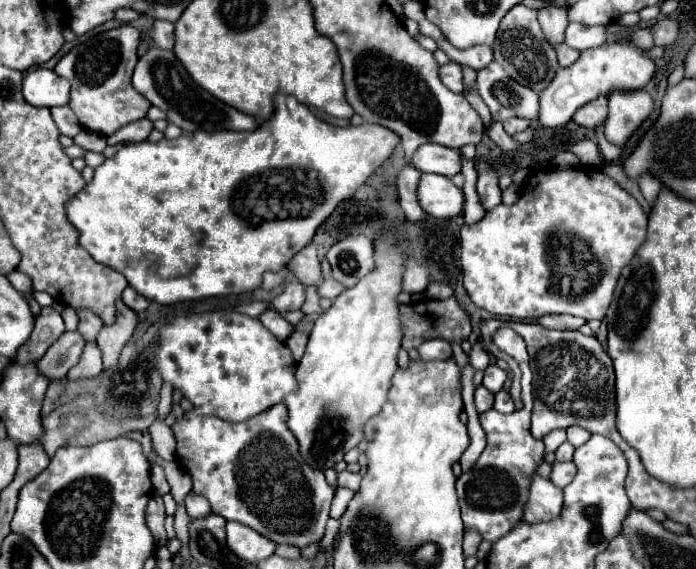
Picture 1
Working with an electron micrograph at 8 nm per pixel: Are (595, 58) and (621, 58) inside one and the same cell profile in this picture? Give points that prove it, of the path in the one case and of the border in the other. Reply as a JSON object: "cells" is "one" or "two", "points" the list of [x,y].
{"cells":"one","points":[[608,58]]}

